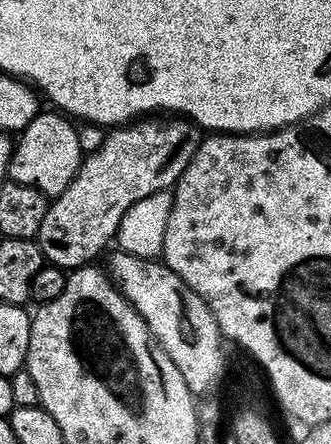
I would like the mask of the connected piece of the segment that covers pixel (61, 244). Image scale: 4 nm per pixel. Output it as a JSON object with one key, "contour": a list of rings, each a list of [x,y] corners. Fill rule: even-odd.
{"contour":[[[144,116],[126,126],[116,126],[108,134],[111,135],[92,154],[90,151],[84,157],[69,188],[50,199],[45,220],[41,220],[37,241],[44,259],[52,266],[78,268],[94,263],[107,241],[118,235],[121,216],[125,216],[137,200],[145,200],[145,196],[153,196],[153,192],[171,190],[189,160],[193,160],[201,141],[199,127],[182,116]]]}

